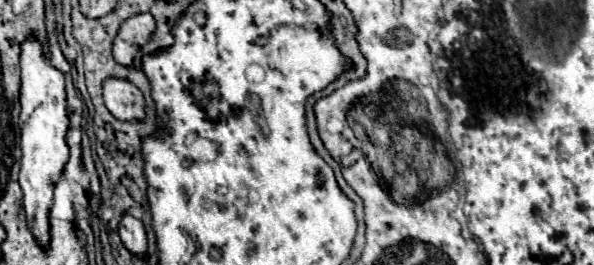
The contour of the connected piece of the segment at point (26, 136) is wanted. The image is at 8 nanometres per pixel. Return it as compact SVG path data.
M24 41L22 55L22 89L20 89L20 147L22 147L22 169L20 169L20 187L24 191L24 211L26 223L36 237L42 249L48 249L50 243L50 207L54 199L54 185L60 179L64 165L68 163L68 115L66 115L66 91L64 75L54 69L42 53L38 41Z

